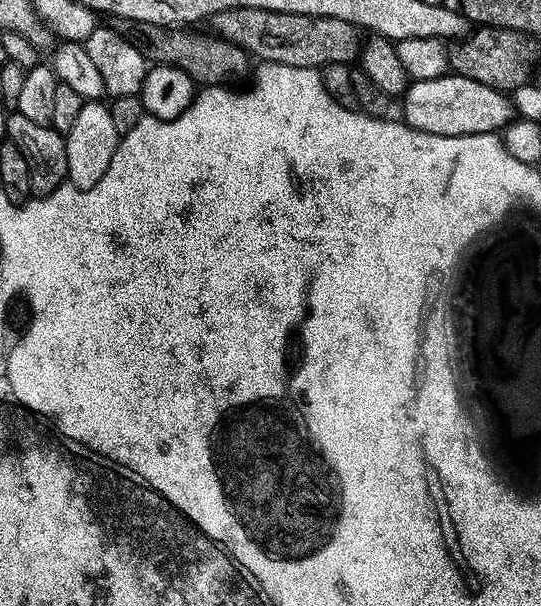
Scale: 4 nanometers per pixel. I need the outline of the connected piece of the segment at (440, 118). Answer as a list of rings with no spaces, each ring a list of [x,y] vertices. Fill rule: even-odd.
[[[455,74],[413,81],[402,93],[400,103],[401,119],[407,127],[437,136],[471,136],[481,132],[494,134],[505,129],[516,116],[511,97],[507,93],[497,92],[491,86],[480,85],[470,78]]]

